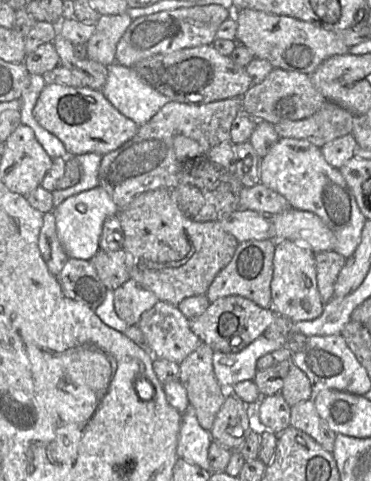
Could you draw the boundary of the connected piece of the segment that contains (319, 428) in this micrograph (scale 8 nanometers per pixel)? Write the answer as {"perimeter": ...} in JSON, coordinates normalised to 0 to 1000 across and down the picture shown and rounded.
{"perimeter":[[[844,830],[784,846],[782,886],[836,904],[879,938],[898,942],[908,902],[860,865]]]}

